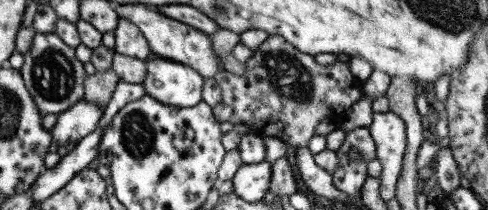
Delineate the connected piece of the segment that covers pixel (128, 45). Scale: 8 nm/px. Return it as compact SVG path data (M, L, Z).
M123 18L117 20L115 51L127 57L141 60L145 60L152 55L148 43L139 28Z

